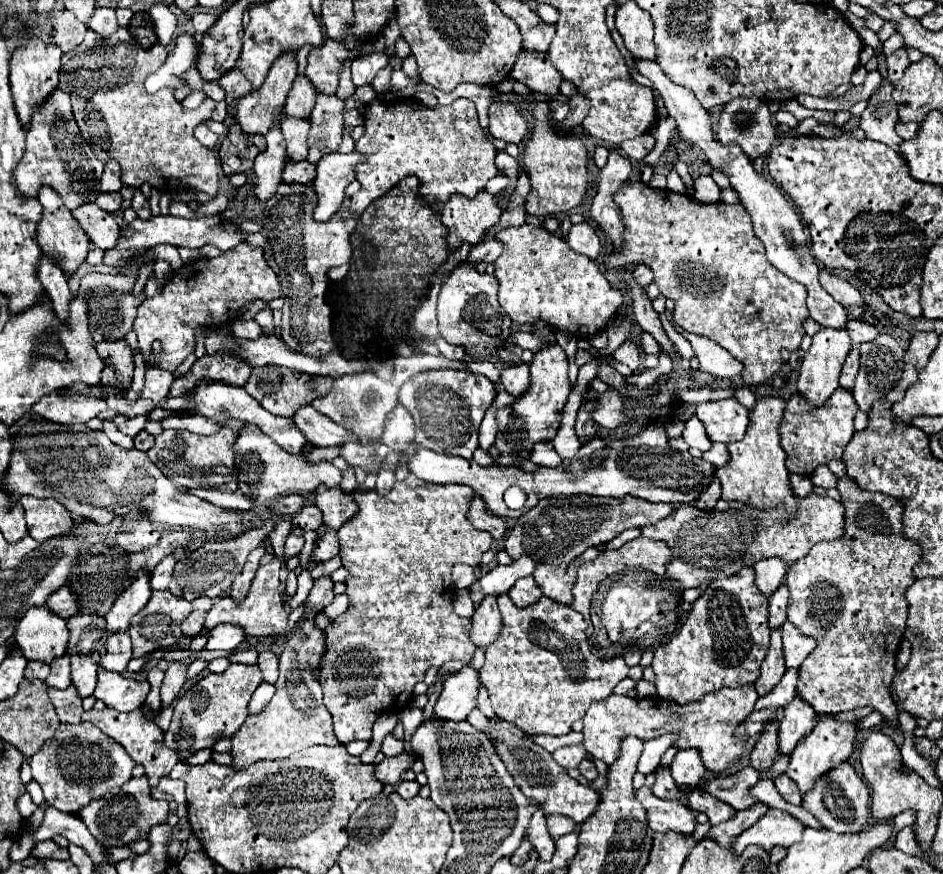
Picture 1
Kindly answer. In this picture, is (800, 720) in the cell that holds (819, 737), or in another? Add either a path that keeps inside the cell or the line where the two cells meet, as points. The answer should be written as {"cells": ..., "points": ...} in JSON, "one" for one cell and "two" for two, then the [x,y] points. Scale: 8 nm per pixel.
{"cells":"two","points":[[790,756],[797,748],[797,745],[813,731],[819,717]]}

